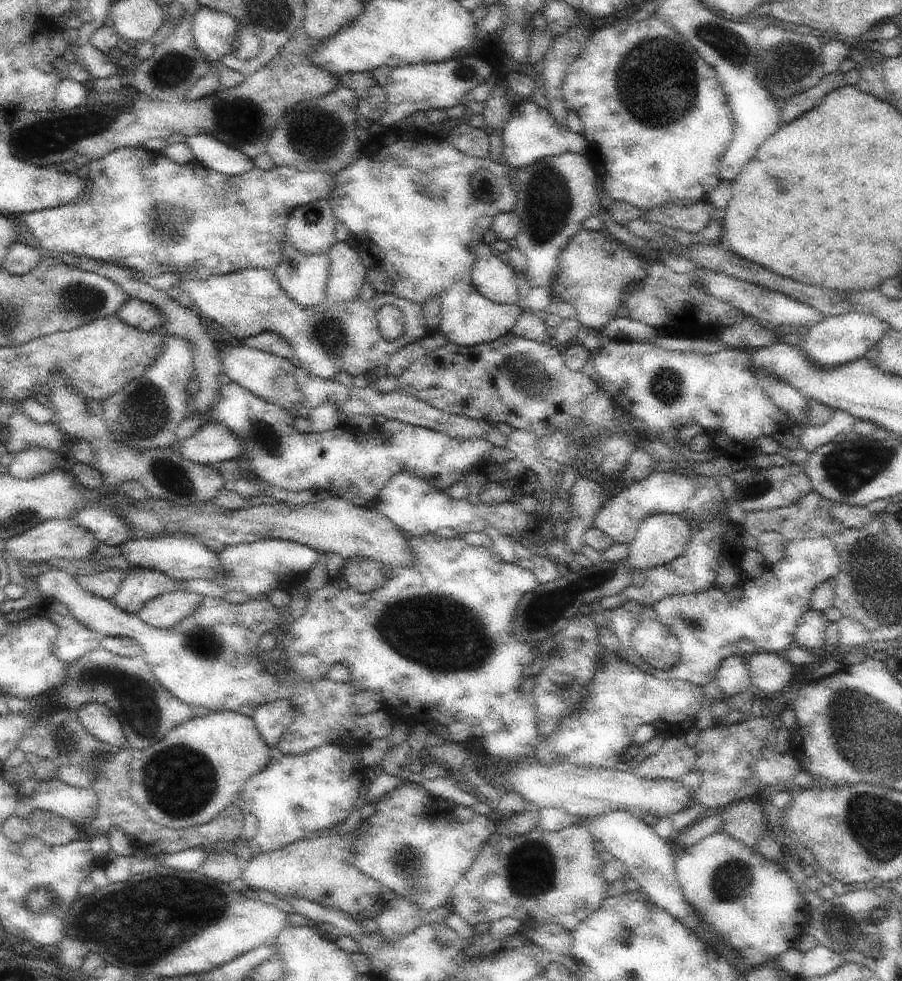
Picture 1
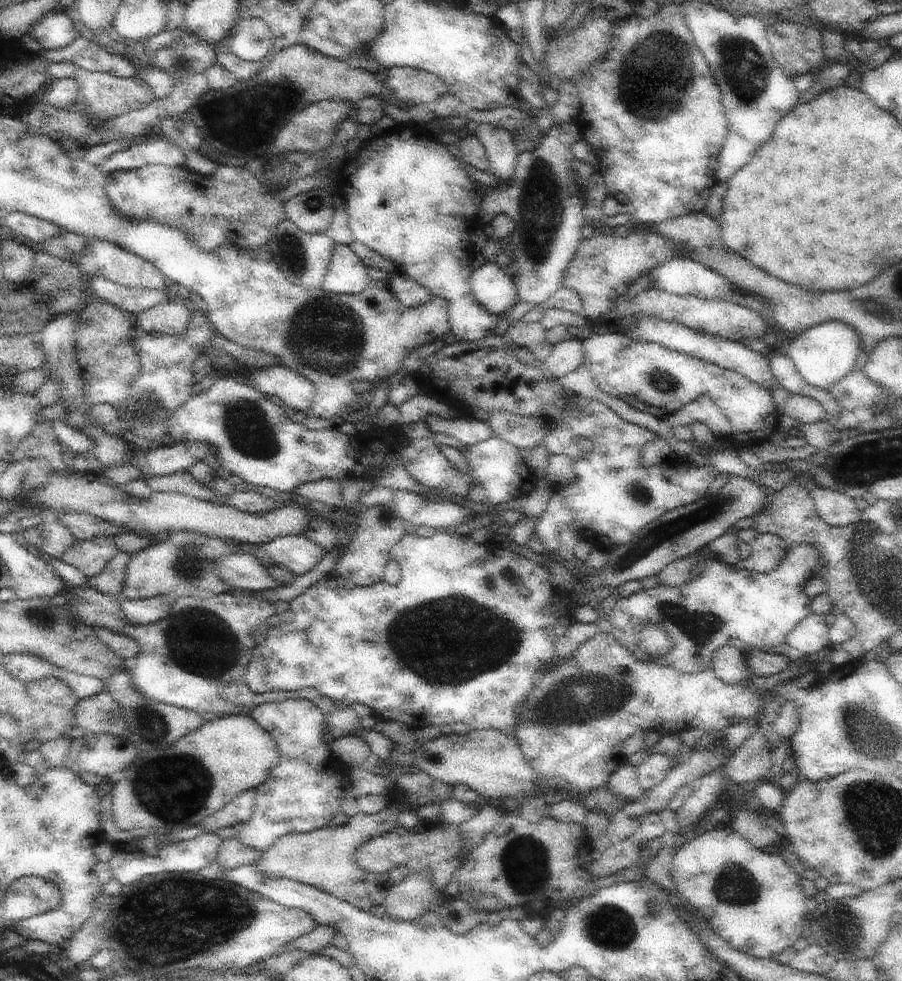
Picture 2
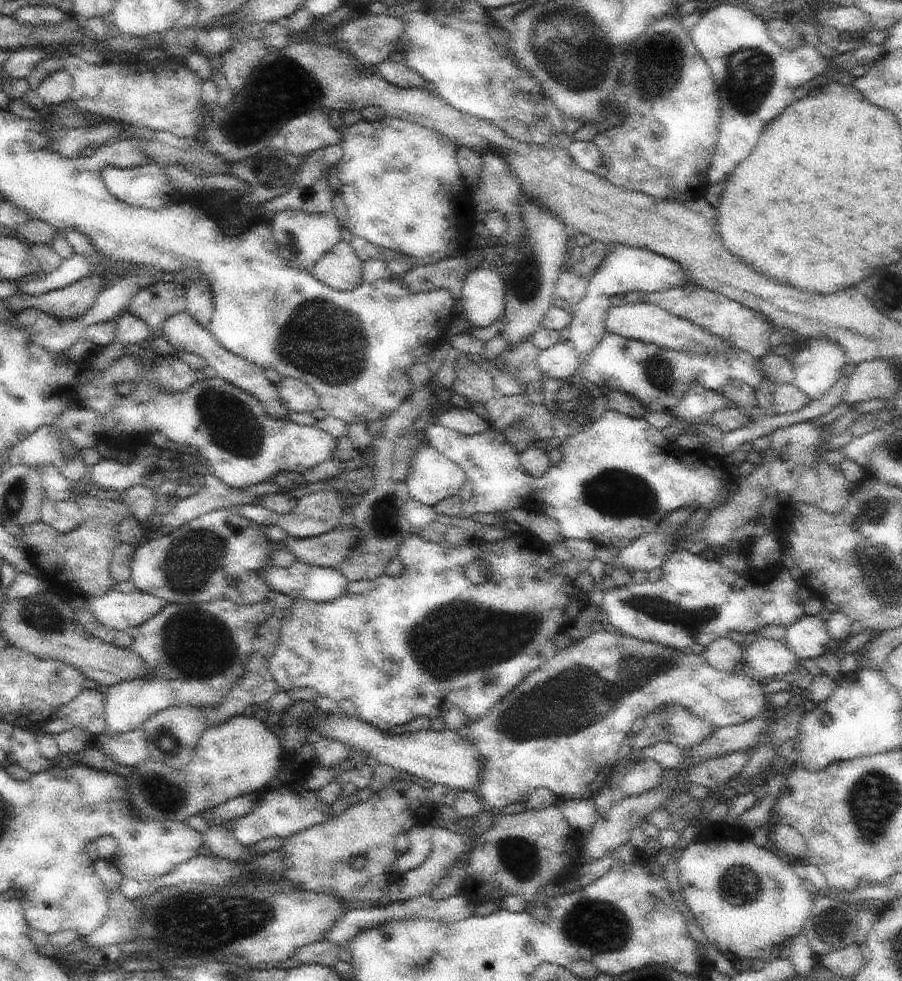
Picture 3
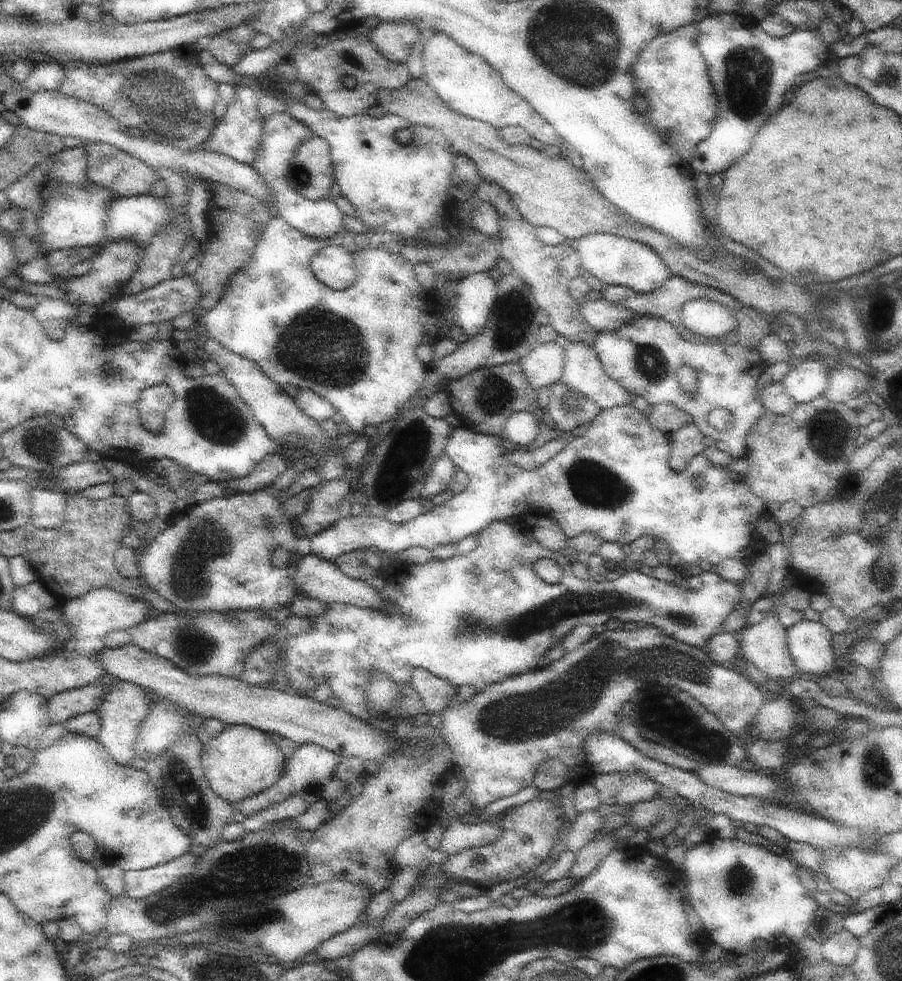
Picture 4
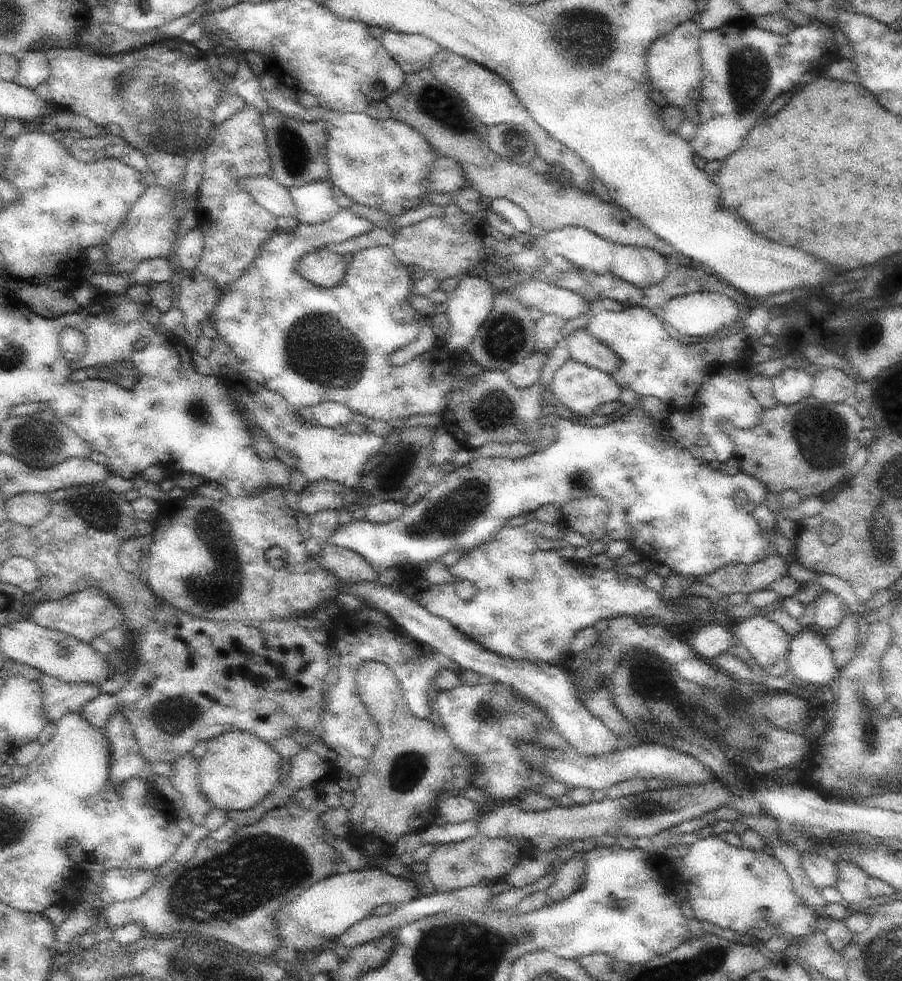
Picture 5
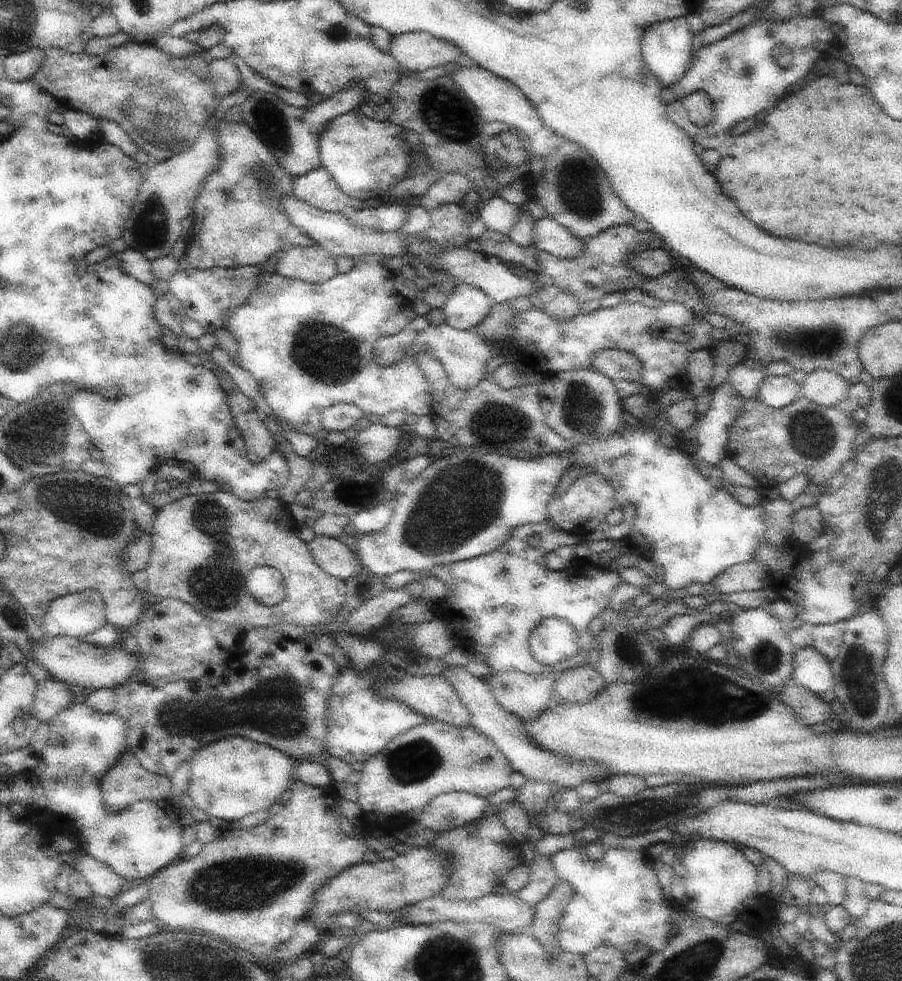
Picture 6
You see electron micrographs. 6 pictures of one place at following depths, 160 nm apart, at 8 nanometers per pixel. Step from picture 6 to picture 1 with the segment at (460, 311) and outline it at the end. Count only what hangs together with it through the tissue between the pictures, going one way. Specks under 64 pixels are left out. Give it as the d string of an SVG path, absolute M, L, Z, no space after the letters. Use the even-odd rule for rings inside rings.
M483 239L478 246L478 258L472 272L476 291L490 301L516 305L519 300L517 272L501 262Z

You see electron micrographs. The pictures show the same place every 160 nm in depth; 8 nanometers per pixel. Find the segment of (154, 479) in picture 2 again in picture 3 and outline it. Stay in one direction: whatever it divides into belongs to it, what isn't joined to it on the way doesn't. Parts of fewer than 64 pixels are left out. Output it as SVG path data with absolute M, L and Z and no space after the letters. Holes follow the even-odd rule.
M321 490L313 494L302 497L298 500L295 509L288 514L278 514L264 507L248 503L245 505L238 505L233 509L238 515L255 522L257 525L262 523L267 525L278 525L282 530L285 530L289 535L294 538L307 539L317 537L330 531L335 531L340 527L340 518L346 512L342 508L343 504L340 501L340 494L338 490Z

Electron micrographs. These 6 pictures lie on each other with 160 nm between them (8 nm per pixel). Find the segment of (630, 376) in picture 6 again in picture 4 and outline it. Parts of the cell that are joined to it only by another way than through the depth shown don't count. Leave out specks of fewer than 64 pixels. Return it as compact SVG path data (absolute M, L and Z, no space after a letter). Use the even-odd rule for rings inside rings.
M484 179L476 189L474 200L488 201L498 211L498 214L501 216L501 229L498 234L498 247L501 256L508 260L513 266L513 270L530 285L530 288L534 291L536 302L540 305L540 309L544 309L549 314L551 325L558 333L566 336L571 342L589 342L593 345L594 342L596 342L596 338L598 338L599 331L585 321L579 309L579 302L569 291L571 280L580 275L580 269L583 268L576 249L571 247L568 241L555 246L551 243L544 243L538 235L536 235L536 227L521 215L512 195L497 182Z

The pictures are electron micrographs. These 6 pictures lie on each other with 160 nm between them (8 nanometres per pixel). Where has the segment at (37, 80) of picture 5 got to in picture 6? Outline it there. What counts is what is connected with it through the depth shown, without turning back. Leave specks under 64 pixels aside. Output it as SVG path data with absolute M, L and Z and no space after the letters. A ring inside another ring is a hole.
M32 47L23 53L8 55L4 58L7 78L16 82L24 82L33 78L45 63L45 52L41 48Z

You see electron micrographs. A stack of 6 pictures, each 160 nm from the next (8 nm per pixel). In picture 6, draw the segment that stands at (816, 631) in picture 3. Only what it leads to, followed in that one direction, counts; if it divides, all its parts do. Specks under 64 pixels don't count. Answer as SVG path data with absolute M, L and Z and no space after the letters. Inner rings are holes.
M813 646L802 647L795 651L792 682L817 695L832 690L835 678L831 660Z

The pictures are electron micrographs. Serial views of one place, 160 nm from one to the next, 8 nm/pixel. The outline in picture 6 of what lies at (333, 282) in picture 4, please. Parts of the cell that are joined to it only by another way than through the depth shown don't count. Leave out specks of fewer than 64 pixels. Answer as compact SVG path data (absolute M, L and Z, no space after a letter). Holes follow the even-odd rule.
M296 245L287 249L277 263L277 271L282 276L320 284L340 273L335 256L322 247Z

